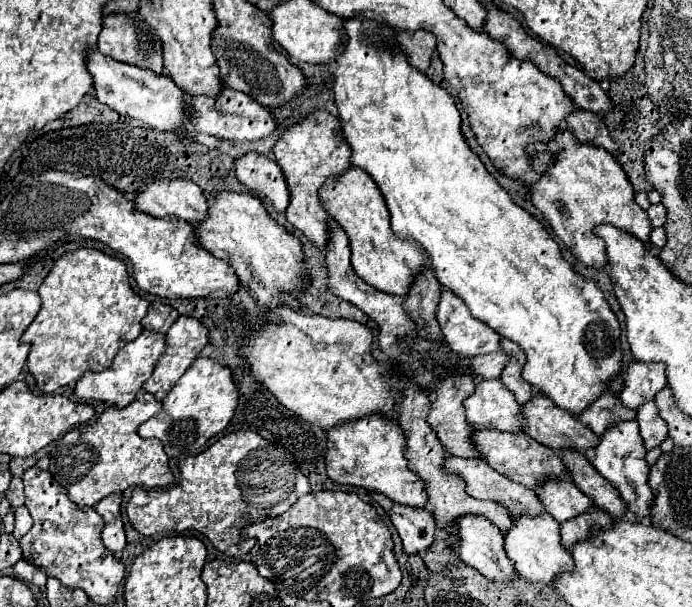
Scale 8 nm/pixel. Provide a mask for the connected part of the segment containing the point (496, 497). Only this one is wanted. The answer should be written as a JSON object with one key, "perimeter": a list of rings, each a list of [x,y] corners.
{"perimeter":[[[446,456],[442,466],[444,466],[444,470],[448,474],[460,476],[466,482],[466,492],[476,500],[498,502],[498,504],[506,506],[512,514],[524,514],[524,512],[526,514],[540,514],[540,512],[544,512],[544,508],[538,504],[538,500],[534,496],[534,490],[530,490],[530,488],[526,488],[522,484],[516,484],[510,478],[502,476],[500,472],[490,468],[486,460],[470,460],[470,458],[460,458],[460,456]]]}

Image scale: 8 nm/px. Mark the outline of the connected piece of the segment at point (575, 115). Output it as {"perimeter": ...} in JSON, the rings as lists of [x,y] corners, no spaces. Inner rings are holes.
{"perimeter":[[[576,108],[572,114],[566,116],[566,126],[570,130],[574,130],[574,134],[580,142],[592,142],[596,146],[606,148],[612,154],[618,152],[618,146],[612,142],[610,134],[608,134],[608,130],[598,114]]]}

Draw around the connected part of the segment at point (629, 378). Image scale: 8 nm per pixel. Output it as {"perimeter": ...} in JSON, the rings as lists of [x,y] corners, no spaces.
{"perimeter":[[[630,362],[622,374],[624,386],[620,402],[626,408],[638,408],[642,400],[652,400],[662,386],[666,386],[666,366],[662,362]]]}

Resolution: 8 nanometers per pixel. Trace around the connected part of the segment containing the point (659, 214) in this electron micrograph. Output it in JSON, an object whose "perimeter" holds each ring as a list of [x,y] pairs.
{"perimeter":[[[662,204],[650,206],[650,208],[646,210],[646,214],[648,214],[648,218],[650,218],[650,226],[652,226],[652,228],[658,228],[658,226],[662,226],[662,224],[666,222],[666,208],[664,208]]]}

